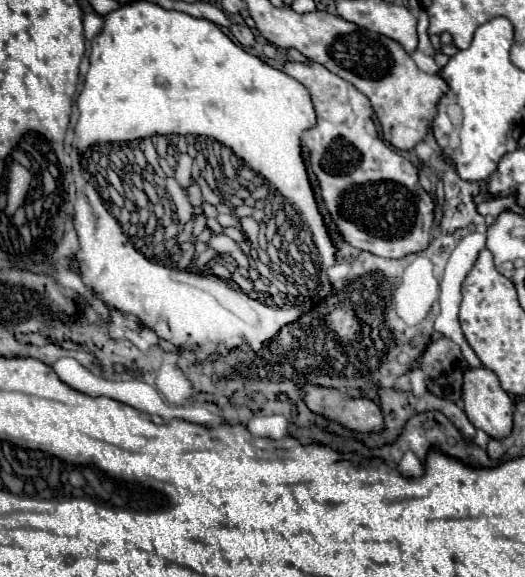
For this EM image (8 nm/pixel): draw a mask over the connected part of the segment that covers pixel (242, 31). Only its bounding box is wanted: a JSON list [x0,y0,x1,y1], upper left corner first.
[230,25,256,47]

